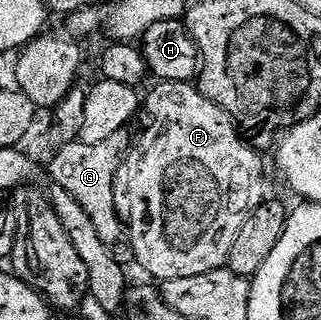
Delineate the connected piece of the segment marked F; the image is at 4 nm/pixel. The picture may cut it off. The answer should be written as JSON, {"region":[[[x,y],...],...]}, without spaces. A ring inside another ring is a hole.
{"region":[[[159,81],[156,89],[148,97],[145,97],[145,113],[151,116],[151,126],[143,133],[139,146],[128,152],[123,165],[117,171],[115,180],[115,206],[120,217],[125,222],[125,233],[131,237],[131,249],[135,252],[135,261],[156,282],[162,283],[169,279],[189,279],[189,275],[205,275],[214,269],[226,266],[229,250],[233,247],[233,239],[237,239],[237,231],[241,231],[245,219],[265,200],[263,193],[263,161],[258,152],[241,136],[241,130],[235,124],[235,120],[227,114],[217,103],[213,103],[208,97],[191,83],[177,83],[176,81]]]}

